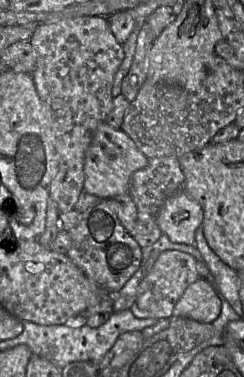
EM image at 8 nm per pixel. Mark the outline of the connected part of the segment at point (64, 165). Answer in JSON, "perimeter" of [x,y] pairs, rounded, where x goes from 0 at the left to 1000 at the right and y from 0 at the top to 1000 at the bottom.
{"perimeter":[[[439,45],[270,48],[143,72],[119,106],[148,141],[131,204],[225,361],[238,456],[205,485],[205,525],[250,565],[307,554],[344,507],[352,398],[398,334],[463,286],[467,202],[504,156],[504,119],[463,93]]]}

